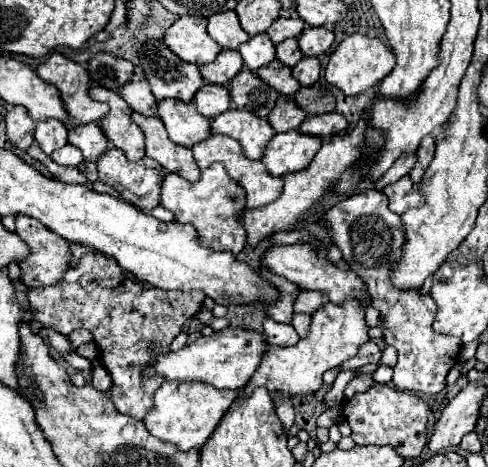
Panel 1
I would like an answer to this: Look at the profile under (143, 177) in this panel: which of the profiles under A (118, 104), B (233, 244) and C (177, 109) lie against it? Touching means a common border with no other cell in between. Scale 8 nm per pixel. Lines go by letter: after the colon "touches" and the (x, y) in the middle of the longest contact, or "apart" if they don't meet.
A: touches (125, 154)
B: touches (160, 187)
C: apart

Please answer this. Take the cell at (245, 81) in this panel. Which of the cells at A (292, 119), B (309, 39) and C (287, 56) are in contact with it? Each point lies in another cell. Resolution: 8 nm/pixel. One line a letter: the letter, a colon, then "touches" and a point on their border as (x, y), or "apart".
A: touches (273, 107)
B: apart
C: apart

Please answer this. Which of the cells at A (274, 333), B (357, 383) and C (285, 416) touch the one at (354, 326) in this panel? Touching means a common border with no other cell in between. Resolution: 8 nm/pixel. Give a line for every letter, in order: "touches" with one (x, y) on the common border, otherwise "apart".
A: touches (282, 345)
B: apart
C: touches (282, 394)

